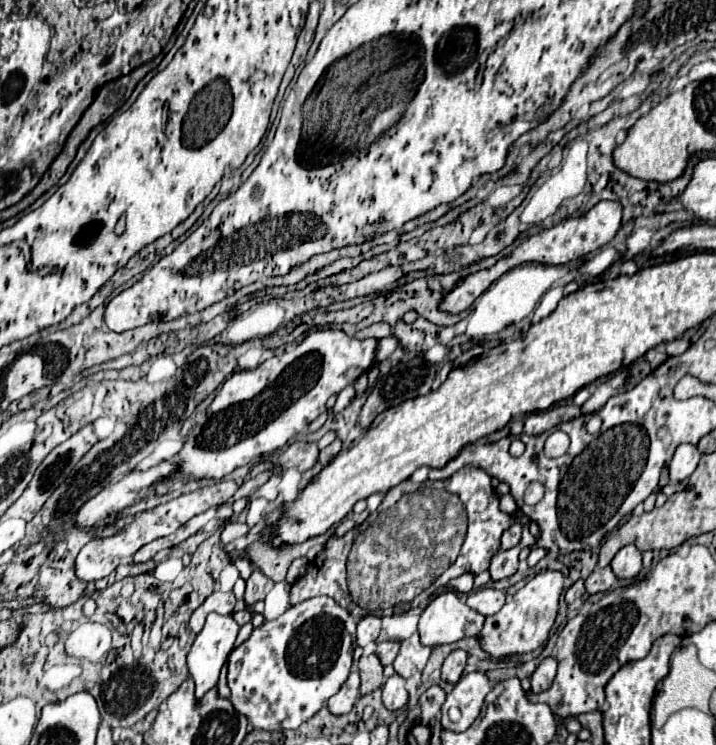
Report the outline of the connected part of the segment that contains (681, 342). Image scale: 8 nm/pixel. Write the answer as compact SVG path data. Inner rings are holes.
M677 338L677 340L673 340L673 342L667 344L667 354L669 354L669 356L679 356L679 354L683 354L687 348L689 348L689 342L687 342L685 338Z

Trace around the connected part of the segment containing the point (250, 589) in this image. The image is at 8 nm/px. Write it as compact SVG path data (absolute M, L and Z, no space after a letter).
M253 570L251 578L247 580L247 590L245 590L245 604L255 606L259 600L267 596L267 592L273 588L273 582L267 580L259 570Z

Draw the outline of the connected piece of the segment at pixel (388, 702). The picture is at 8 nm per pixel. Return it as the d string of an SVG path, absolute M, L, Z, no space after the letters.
M393 674L383 686L383 704L387 710L399 710L407 704L409 694L405 690L405 680L399 674Z

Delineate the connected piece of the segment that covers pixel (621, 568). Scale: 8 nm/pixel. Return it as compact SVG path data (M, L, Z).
M633 544L621 548L613 562L611 562L611 568L615 572L617 578L621 580L629 580L629 578L635 578L641 570L641 550L637 550Z

